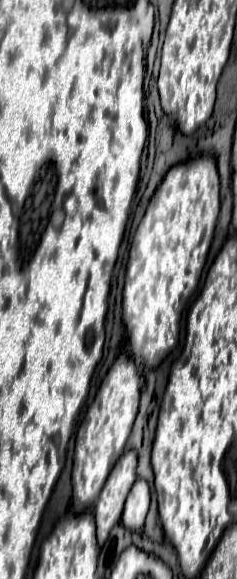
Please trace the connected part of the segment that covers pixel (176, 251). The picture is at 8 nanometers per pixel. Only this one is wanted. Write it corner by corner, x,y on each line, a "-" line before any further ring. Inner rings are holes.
200,156
172,166
154,192
134,234
126,268
122,320
132,354
146,370
158,368
176,348
180,340
182,310
188,300
182,298
188,266
190,275
196,279
196,289
212,244
220,212
220,178
216,160
212,160
214,158
210,156

